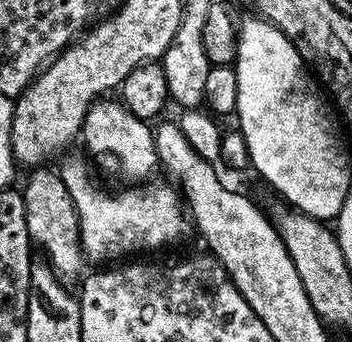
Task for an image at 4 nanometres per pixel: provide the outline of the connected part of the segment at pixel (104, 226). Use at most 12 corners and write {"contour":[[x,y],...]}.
{"contour":[[85,158],[61,160],[82,252],[102,265],[176,242],[179,192],[150,181],[109,195]]}

